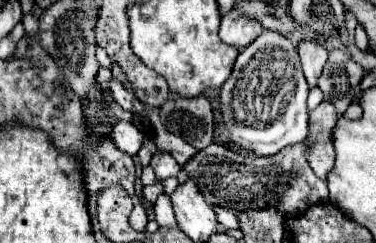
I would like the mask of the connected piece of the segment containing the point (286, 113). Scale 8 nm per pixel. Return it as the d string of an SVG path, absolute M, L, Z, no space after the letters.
M262 31L260 37L240 51L230 79L222 85L222 117L224 125L230 129L232 143L252 151L254 155L274 155L280 149L300 143L308 137L308 83L302 75L298 51L292 41L276 31Z

